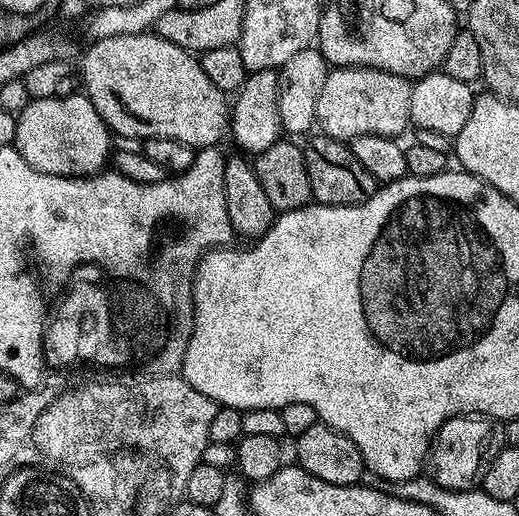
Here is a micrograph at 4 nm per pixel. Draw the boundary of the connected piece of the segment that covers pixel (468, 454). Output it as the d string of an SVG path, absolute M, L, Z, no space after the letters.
M456 416L437 431L427 457L427 476L433 483L452 492L470 491L503 447L502 425L488 416Z

